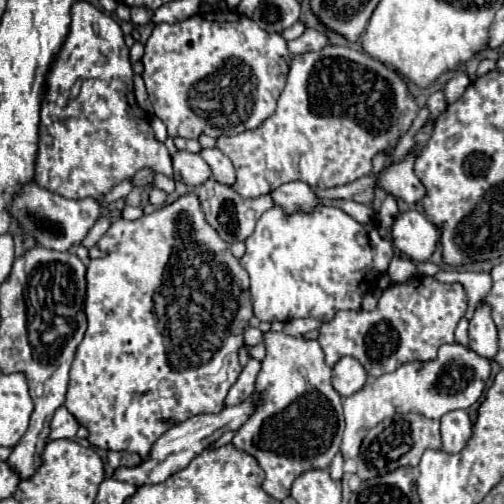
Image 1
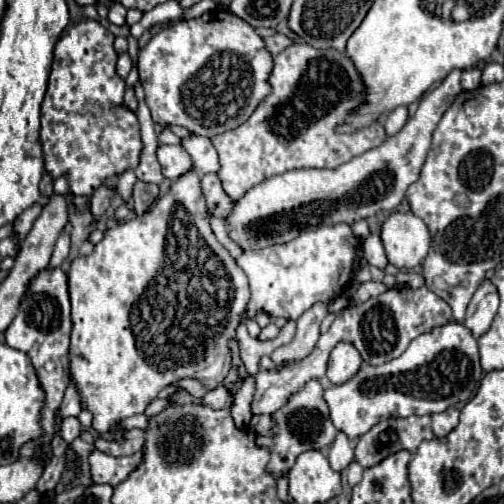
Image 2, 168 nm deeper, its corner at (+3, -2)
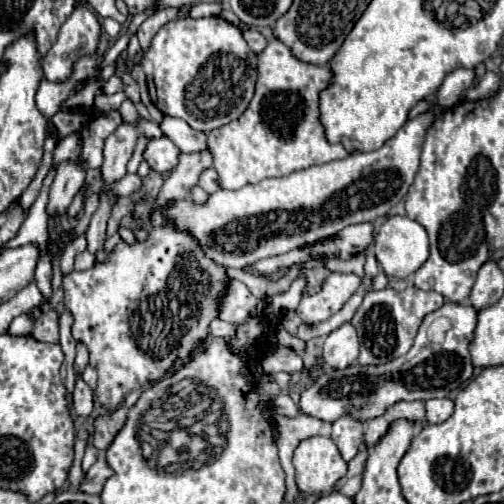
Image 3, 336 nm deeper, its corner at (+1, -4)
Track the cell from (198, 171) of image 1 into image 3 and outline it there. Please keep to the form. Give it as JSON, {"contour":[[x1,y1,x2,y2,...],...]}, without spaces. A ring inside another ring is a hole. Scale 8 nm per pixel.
{"contour":[[166,135,158,139,148,139,144,149,144,161,150,165,152,171,158,171,158,173,172,171,178,163,178,155,180,155,178,147,174,147,174,143,166,139]]}

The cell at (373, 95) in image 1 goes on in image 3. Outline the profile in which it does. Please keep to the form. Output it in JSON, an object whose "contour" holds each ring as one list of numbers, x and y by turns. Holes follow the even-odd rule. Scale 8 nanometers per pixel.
{"contour":[[268,39,268,45,258,53,258,79,256,91,248,109,226,127,218,127,208,133,208,147,214,155,214,169,220,175,220,187,240,189,248,183,258,183,266,177,284,177,294,171,308,169,312,165,324,165,334,159,346,159,348,153,342,145,330,145,324,137,324,127,318,119,318,99,320,91,330,83,330,69,302,63,292,55,292,51,278,39]]}

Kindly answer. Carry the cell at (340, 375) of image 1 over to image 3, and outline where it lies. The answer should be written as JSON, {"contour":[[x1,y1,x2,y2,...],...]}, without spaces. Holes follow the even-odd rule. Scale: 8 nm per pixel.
{"contour":[[344,323,334,329,324,341,324,363,334,369,346,369,356,363,358,357,358,335,352,323]]}

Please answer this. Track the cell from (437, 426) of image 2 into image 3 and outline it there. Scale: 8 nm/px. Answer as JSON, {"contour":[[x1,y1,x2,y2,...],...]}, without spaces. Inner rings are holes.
{"contour":[[446,397,444,399,428,399,424,405,426,405,426,421,428,423,442,423,454,411,452,399,446,399]]}

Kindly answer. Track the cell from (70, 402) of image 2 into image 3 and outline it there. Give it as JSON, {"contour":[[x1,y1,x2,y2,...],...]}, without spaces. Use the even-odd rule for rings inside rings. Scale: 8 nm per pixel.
{"contour":[[76,343,76,363,74,363,74,369,76,373,82,373,84,367,88,365,88,347,84,343]]}

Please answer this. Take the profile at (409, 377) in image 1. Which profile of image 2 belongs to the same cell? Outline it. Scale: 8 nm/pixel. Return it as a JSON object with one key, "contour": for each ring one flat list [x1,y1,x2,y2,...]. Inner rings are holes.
{"contour":[[450,321,448,325,432,329,432,333,424,333,416,337,398,359,392,359,380,367,372,367,364,363,362,369,348,383,328,387,324,399,330,407,330,419,352,441,364,435,368,429,372,429,382,417,396,417,396,415,410,417,414,413,432,415,432,413,444,413,444,409,450,409,452,405,466,403,472,397,474,389,478,387,480,379,482,379,482,369,480,369,476,339,470,335,470,331,464,325]]}

